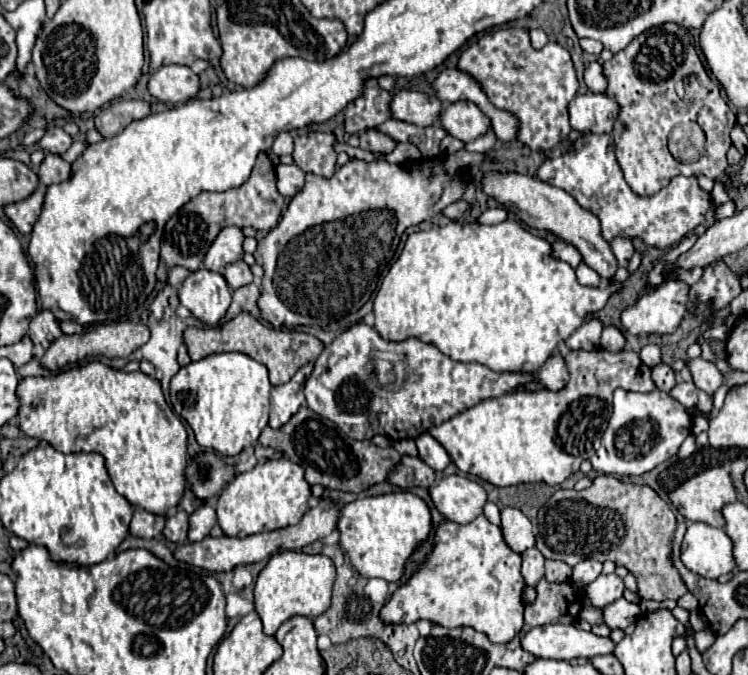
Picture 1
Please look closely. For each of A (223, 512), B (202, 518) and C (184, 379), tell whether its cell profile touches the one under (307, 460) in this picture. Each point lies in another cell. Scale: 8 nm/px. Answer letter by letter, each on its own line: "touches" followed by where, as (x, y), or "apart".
A: touches (301, 467)
B: apart
C: touches (261, 432)

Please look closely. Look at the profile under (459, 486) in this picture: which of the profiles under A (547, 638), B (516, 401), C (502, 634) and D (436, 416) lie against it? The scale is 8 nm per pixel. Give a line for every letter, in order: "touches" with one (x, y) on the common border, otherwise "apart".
A: apart
B: touches (467, 475)
C: touches (462, 523)
D: apart

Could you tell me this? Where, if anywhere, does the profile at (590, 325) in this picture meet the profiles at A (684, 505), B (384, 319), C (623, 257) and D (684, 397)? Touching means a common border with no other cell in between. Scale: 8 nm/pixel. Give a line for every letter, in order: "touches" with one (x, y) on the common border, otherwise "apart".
A: apart
B: touches (577, 329)
C: apart
D: apart

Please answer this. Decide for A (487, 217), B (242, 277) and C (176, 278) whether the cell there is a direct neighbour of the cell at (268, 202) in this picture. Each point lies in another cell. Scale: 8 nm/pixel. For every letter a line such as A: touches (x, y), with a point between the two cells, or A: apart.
A: apart
B: apart
C: touches (177, 265)

